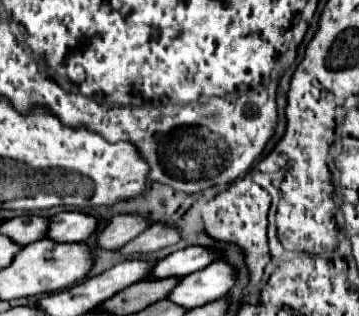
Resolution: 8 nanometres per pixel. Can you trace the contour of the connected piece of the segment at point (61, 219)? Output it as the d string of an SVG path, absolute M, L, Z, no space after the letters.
M63 211L51 217L51 227L47 237L59 243L77 243L87 241L91 233L99 227L99 219L93 215L85 215L81 211Z

